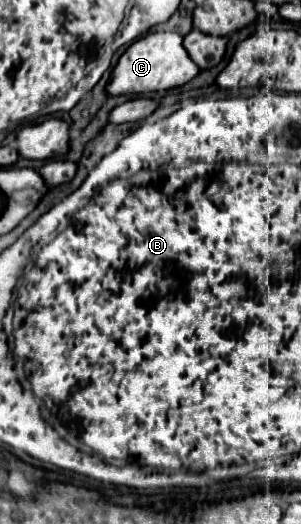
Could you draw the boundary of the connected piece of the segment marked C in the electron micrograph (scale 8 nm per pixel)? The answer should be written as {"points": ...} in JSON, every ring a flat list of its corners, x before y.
{"points":[[156,31,146,37,134,41,124,55,118,59,118,65,112,73,112,79,106,87,110,95,122,93,150,93,150,91,166,91,172,87,180,87,198,75,198,65,190,59,182,45,182,35,174,31]]}

